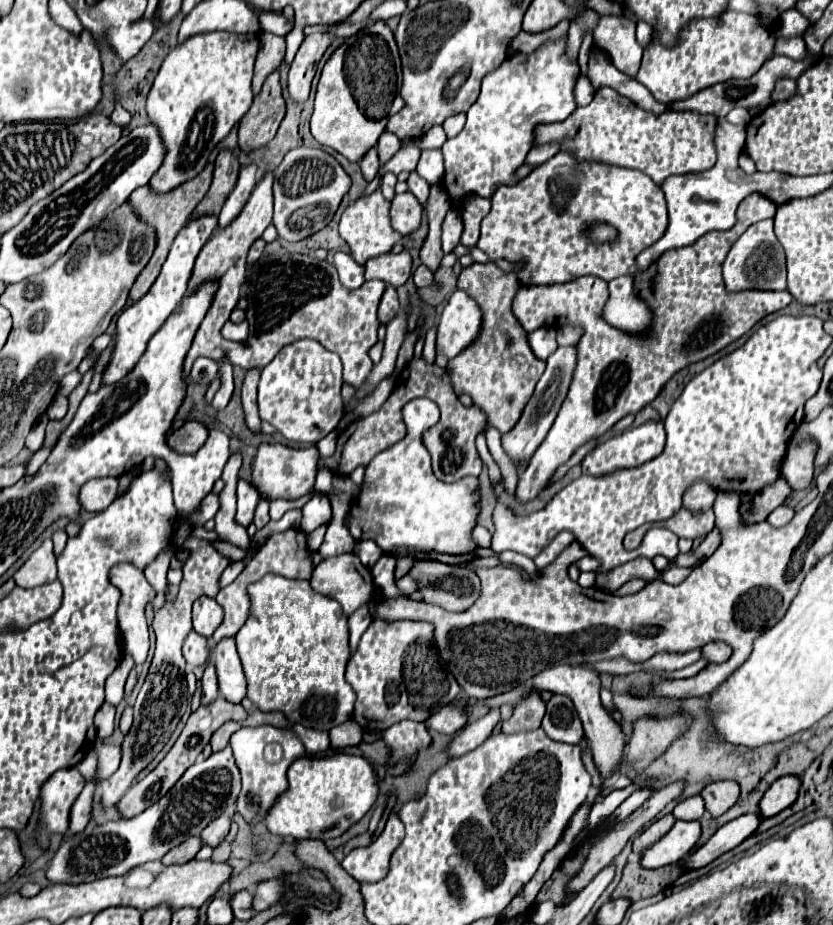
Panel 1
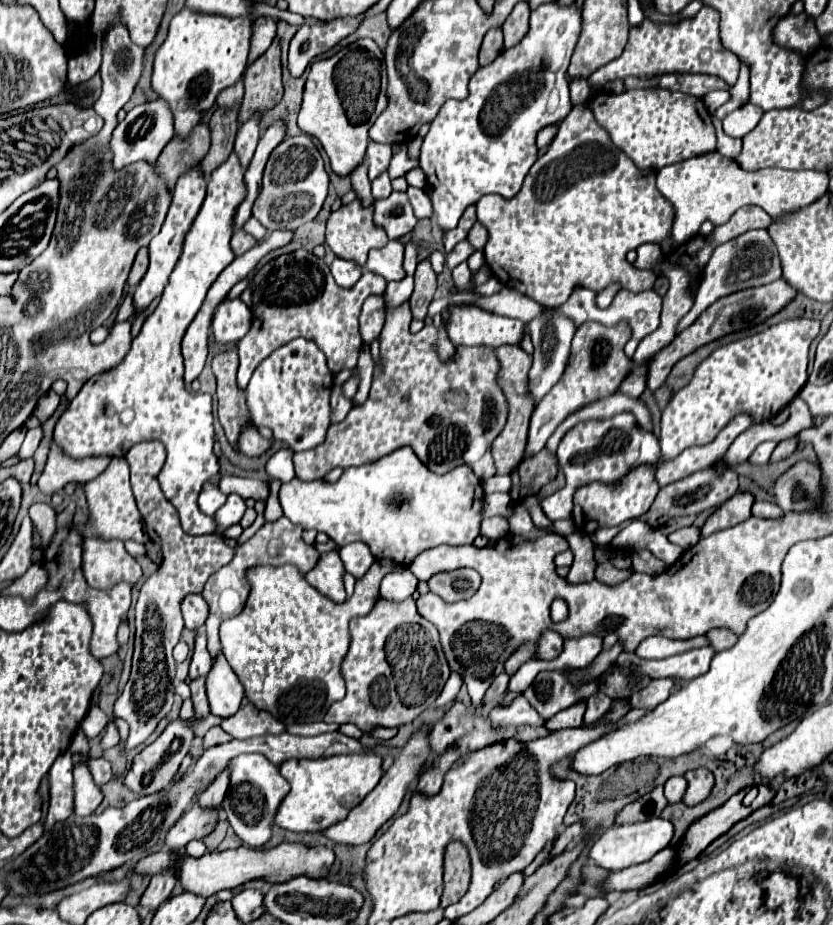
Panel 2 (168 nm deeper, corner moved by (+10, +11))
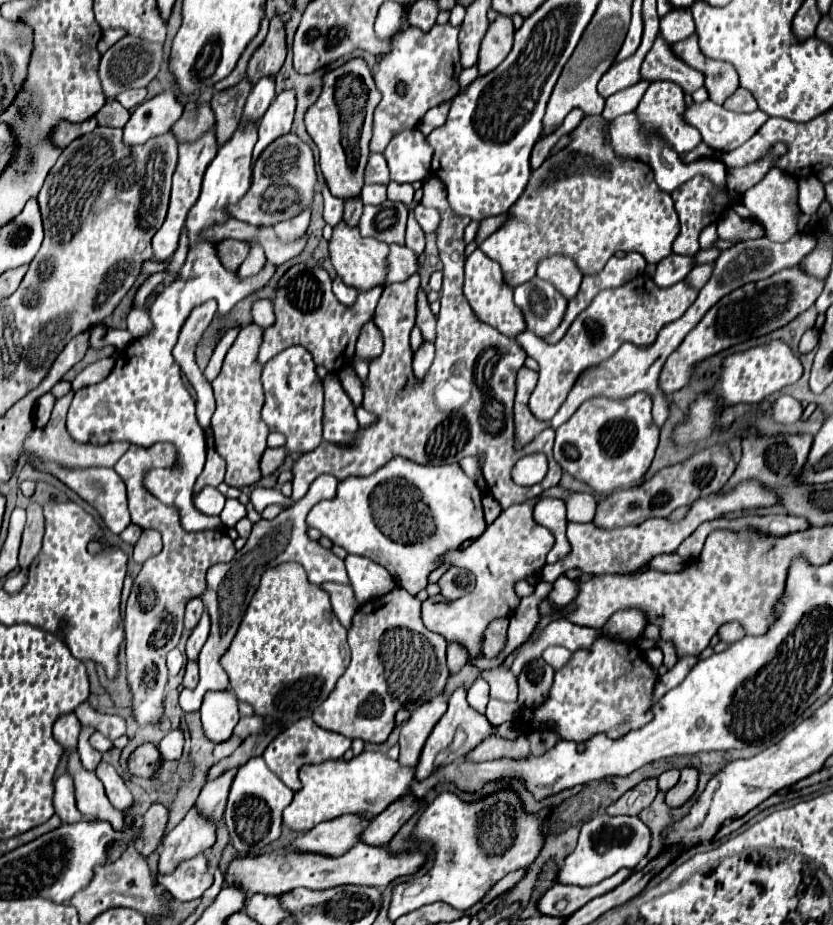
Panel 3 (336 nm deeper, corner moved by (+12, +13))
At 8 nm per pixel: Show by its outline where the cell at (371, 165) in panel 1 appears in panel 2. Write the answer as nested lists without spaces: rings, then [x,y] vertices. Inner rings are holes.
[[[362,161],[362,163],[352,171],[350,179],[352,179],[354,191],[358,193],[358,199],[362,199],[364,207],[368,207],[368,205],[372,203],[372,201],[370,201],[372,195],[370,195],[370,179],[368,179],[368,175],[366,175],[366,161]]]

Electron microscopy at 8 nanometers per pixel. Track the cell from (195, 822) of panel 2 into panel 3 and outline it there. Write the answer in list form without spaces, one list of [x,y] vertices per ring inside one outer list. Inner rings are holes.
[[[238,767],[236,769],[228,769],[224,771],[220,777],[216,779],[210,779],[198,801],[196,801],[196,807],[200,809],[200,813],[212,821],[220,821],[222,815],[224,815],[224,809],[226,809],[226,799],[228,799],[228,791],[230,791],[230,785],[234,781],[234,775],[236,775]]]

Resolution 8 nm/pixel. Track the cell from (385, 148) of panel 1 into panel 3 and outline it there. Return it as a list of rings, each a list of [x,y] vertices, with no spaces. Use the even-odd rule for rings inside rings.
[[[372,153],[372,155],[370,155],[368,165],[366,165],[366,173],[364,173],[364,181],[366,181],[368,185],[370,185],[370,183],[382,183],[382,185],[388,185],[388,183],[390,183],[388,165],[386,165],[382,153]]]

